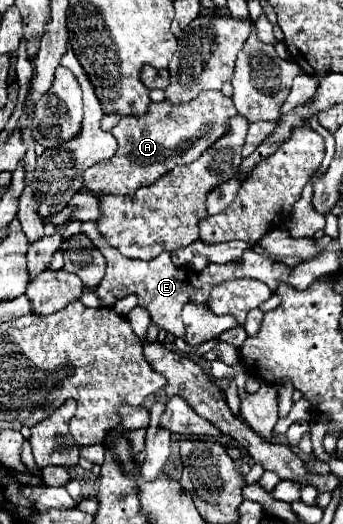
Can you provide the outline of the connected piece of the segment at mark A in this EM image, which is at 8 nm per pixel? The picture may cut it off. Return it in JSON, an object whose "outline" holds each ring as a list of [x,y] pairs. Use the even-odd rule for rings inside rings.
{"outline":[[[202,91],[190,103],[172,107],[168,101],[152,103],[144,117],[122,117],[112,129],[118,139],[116,155],[106,161],[92,165],[84,171],[84,185],[94,193],[106,195],[134,195],[138,187],[152,185],[158,177],[164,177],[178,165],[192,163],[198,159],[218,137],[230,131],[230,117],[236,115],[234,103],[222,91]]]}

